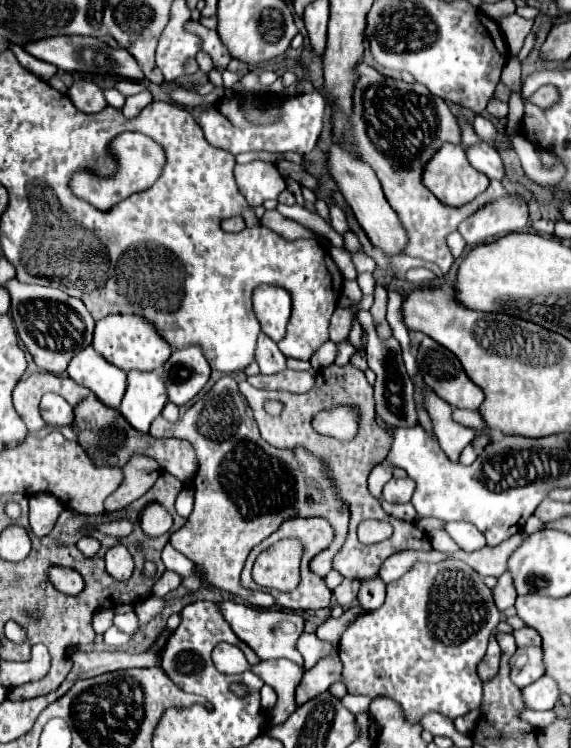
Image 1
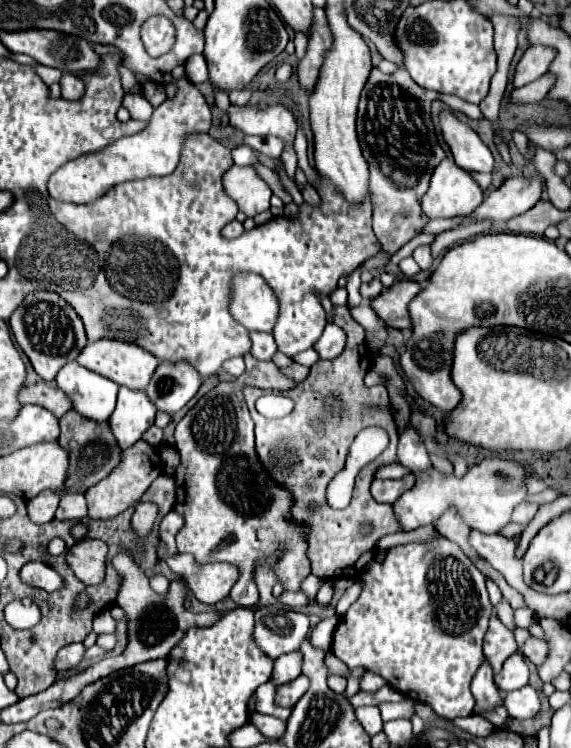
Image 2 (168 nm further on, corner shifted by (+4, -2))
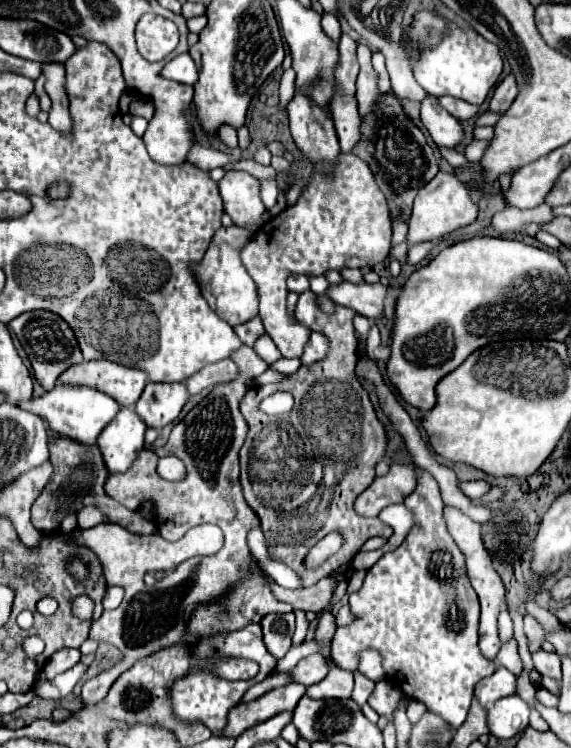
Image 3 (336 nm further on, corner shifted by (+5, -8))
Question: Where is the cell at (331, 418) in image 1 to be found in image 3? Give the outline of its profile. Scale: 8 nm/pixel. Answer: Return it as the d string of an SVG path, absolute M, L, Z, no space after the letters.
M418 468L416 476L418 486L404 500L406 508L414 512L416 524L402 546L384 554L366 572L362 588L350 594L350 610L356 620L344 628L336 628L336 634L332 638L332 660L338 668L354 672L358 670L360 652L380 652L386 680L392 682L392 686L398 686L404 696L426 704L428 710L440 714L440 718L444 718L450 726L458 728L466 720L476 682L490 676L496 670L496 664L486 660L478 650L480 602L474 588L470 586L470 578L464 566L464 554L460 552L456 542L452 542L452 536L444 526L444 504L440 498L438 482L428 470L422 468Z

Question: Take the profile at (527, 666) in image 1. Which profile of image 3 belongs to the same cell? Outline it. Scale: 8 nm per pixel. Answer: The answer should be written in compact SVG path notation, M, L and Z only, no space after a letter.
M498 666L496 672L478 682L474 690L476 698L484 708L492 708L500 698L512 696L514 692L516 692L516 676L504 666Z

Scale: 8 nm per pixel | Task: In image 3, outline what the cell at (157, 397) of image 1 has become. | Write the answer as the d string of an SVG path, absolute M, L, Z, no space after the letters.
M120 408L114 420L98 436L98 446L110 472L126 472L128 466L132 466L136 454L144 446L146 428L146 422L142 422L134 408Z

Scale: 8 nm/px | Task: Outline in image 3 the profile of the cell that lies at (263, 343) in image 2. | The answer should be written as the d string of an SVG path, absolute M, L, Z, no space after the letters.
M256 316L252 322L246 322L246 324L240 324L240 326L234 326L234 332L238 334L238 338L240 338L246 346L254 346L256 340L264 334L264 326L262 326L260 318Z

